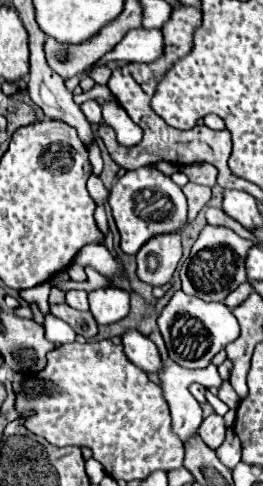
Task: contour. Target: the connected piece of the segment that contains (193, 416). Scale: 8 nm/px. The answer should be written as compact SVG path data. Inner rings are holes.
M174 362L164 364L158 372L158 378L164 400L170 406L172 428L180 436L180 440L188 440L192 434L198 432L202 424L202 408L190 394L188 386L195 382L208 389L220 388L224 381L214 364L210 364L204 370L188 370L188 368L180 368Z

